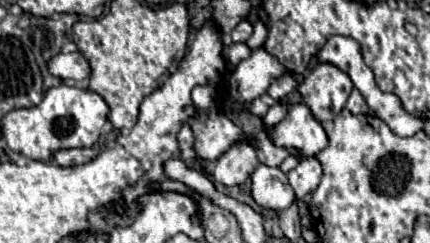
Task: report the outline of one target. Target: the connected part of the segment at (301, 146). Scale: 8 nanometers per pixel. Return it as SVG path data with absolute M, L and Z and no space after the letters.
M306 104L288 108L286 118L274 126L272 140L276 146L300 152L300 156L314 156L328 146L328 136L322 124L312 116Z

